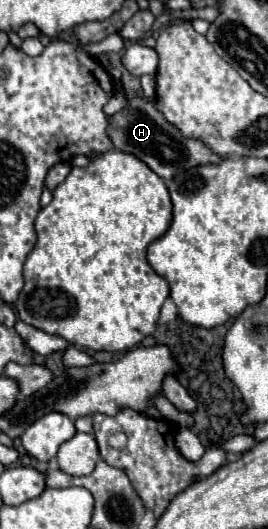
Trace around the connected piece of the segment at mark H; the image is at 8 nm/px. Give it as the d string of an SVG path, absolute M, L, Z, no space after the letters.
M128 99L128 105L122 111L118 111L116 115L112 115L108 135L110 135L112 143L114 143L114 149L136 155L156 175L160 175L162 179L170 179L176 173L182 173L182 171L192 169L192 167L202 165L202 163L218 163L218 161L222 161L222 157L214 155L200 141L182 137L182 133L176 127L172 127L162 117L162 113L158 113L154 109L154 103L144 101L144 99Z

